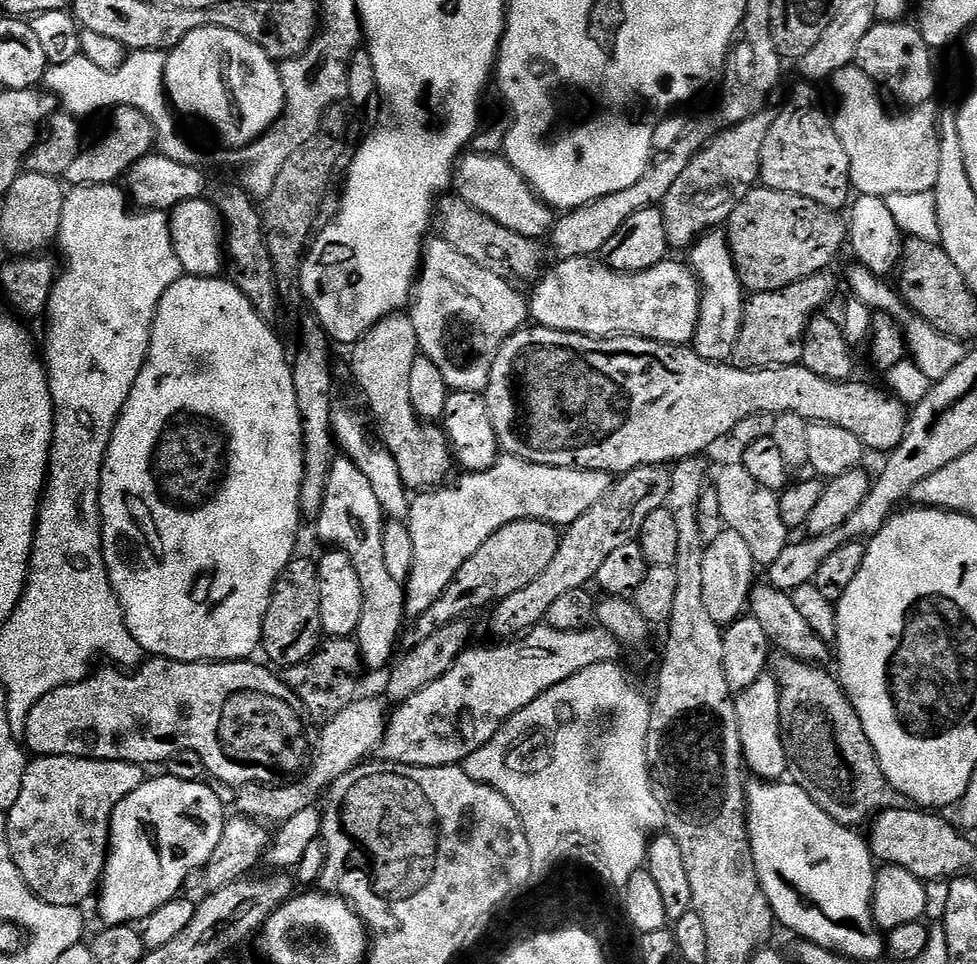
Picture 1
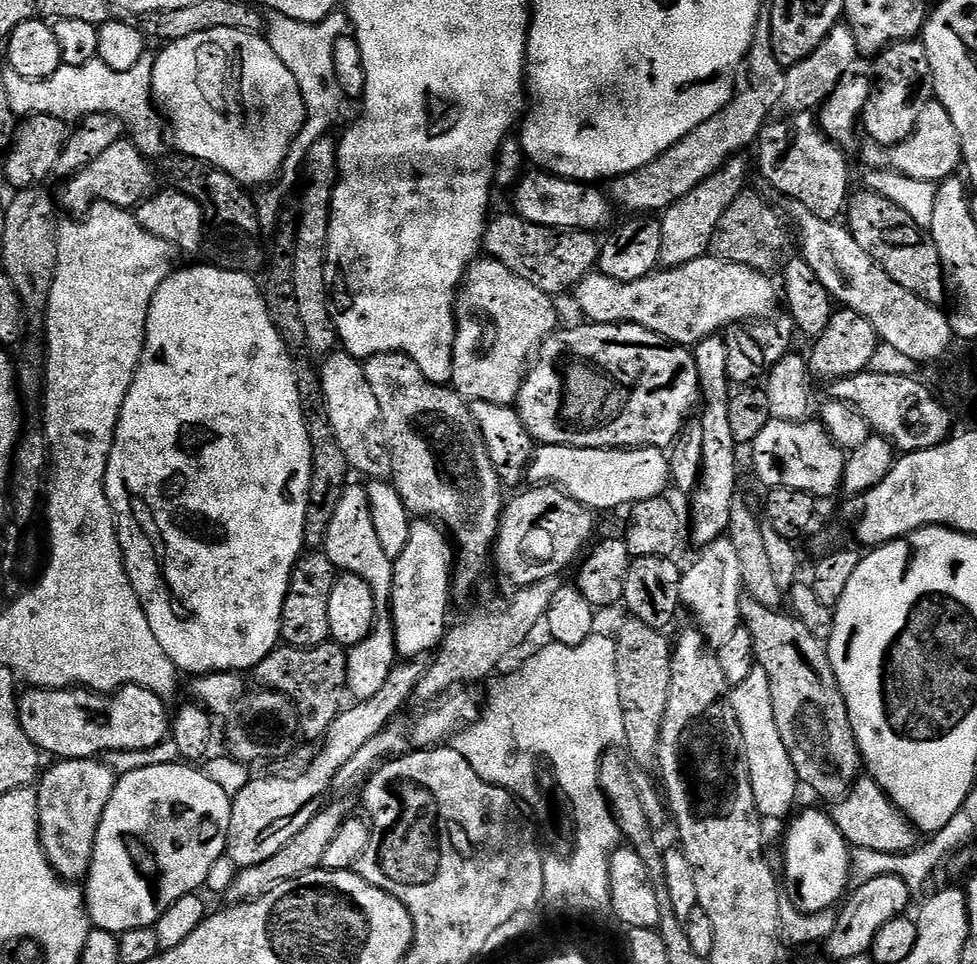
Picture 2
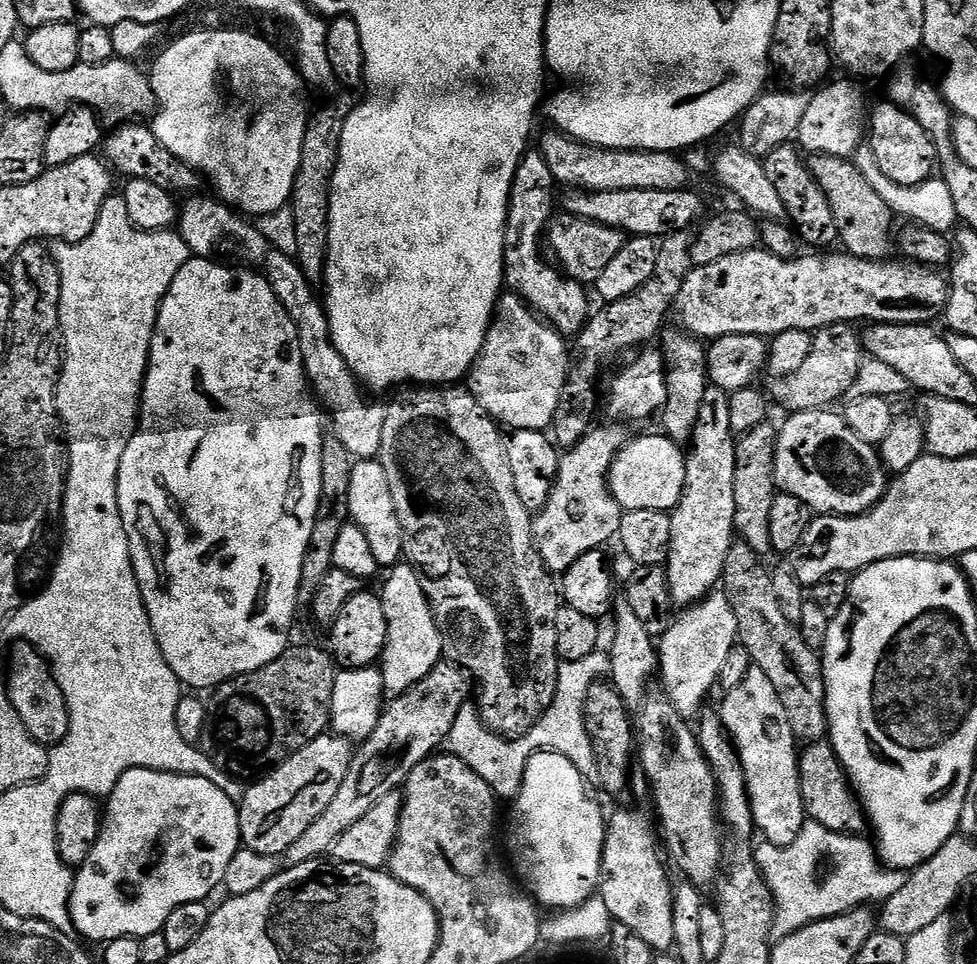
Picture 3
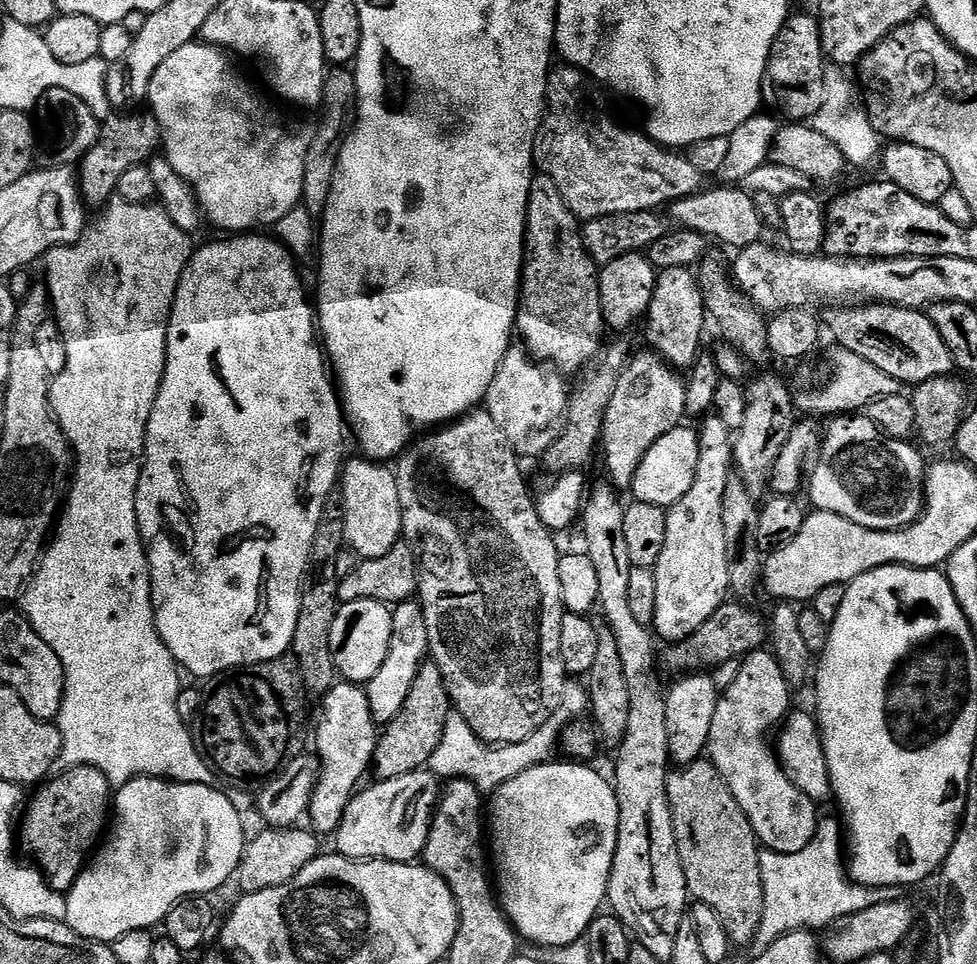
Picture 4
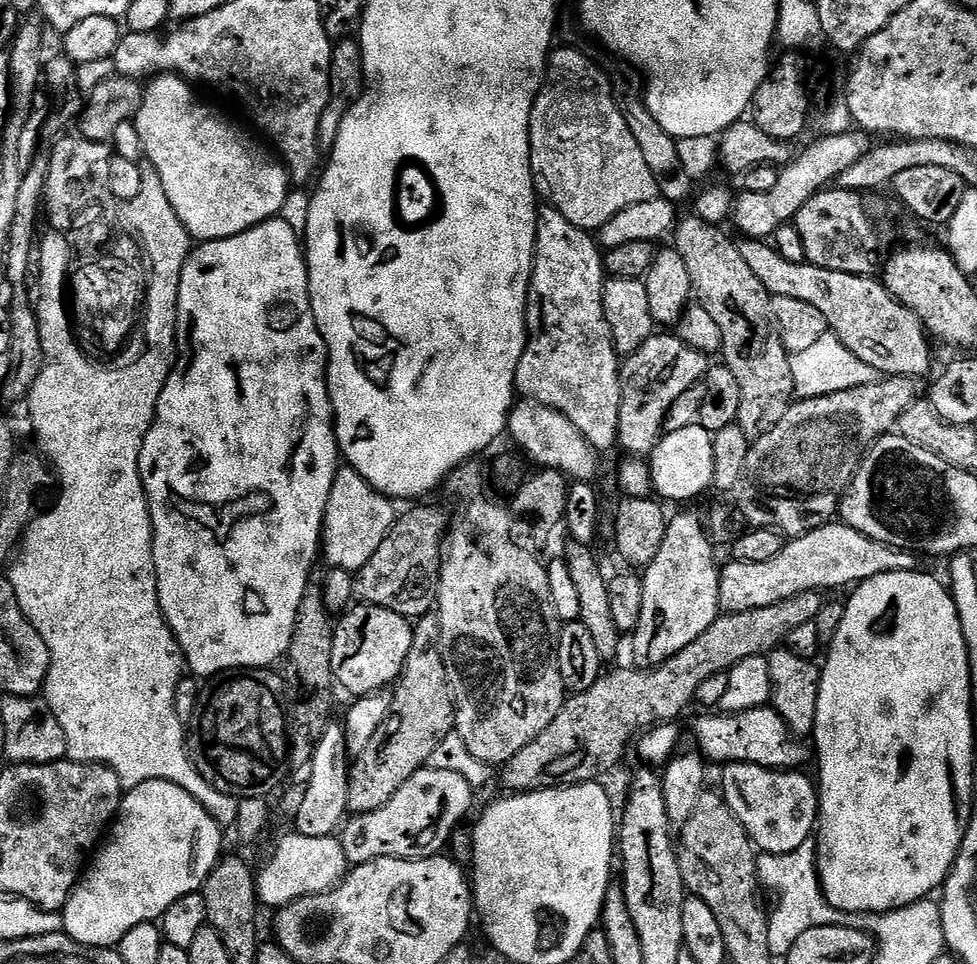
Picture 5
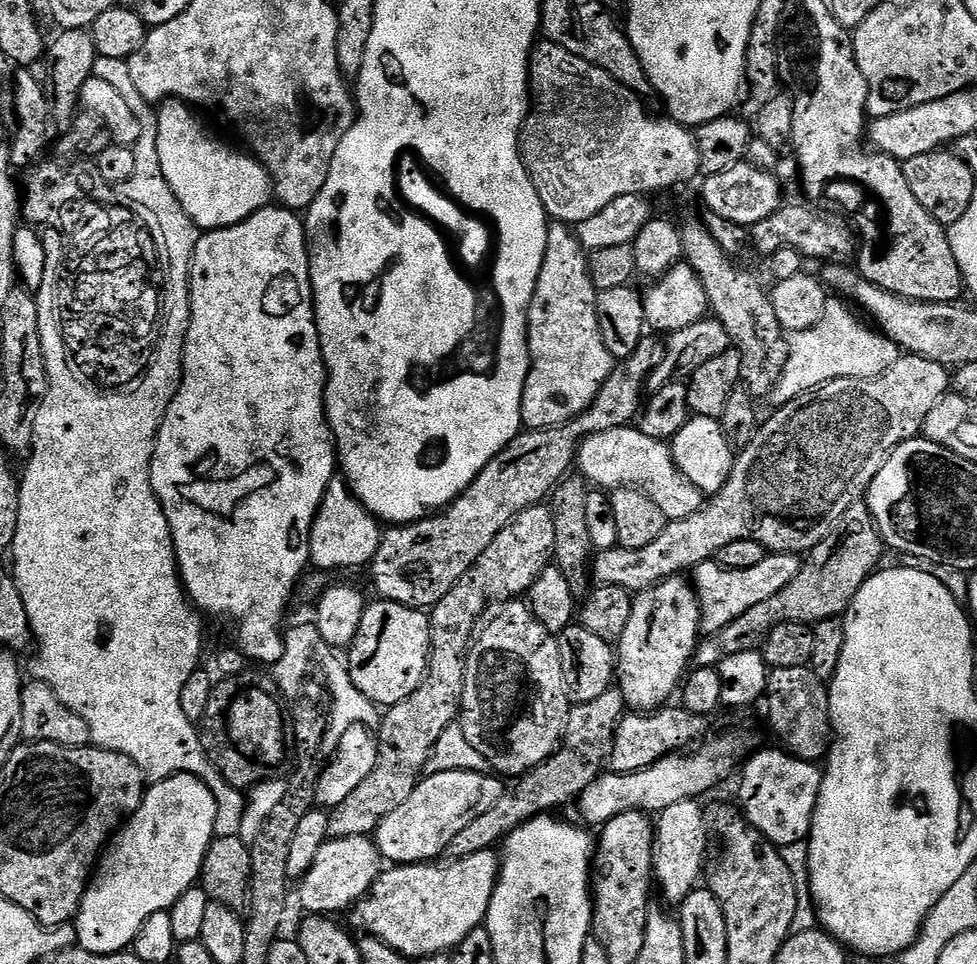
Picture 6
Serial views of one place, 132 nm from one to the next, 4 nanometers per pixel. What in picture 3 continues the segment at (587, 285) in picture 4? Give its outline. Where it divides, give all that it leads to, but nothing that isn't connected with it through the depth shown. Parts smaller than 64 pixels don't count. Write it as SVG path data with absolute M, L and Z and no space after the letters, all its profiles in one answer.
M530 150L520 160L515 172L514 186L511 190L511 202L508 207L506 226L506 250L504 251L504 274L509 285L512 284L523 303L533 312L539 314L553 328L561 333L579 333L588 323L590 307L588 308L589 289L572 280L555 263L544 261L540 253L545 226L550 224L555 215L554 190L557 180L538 150Z

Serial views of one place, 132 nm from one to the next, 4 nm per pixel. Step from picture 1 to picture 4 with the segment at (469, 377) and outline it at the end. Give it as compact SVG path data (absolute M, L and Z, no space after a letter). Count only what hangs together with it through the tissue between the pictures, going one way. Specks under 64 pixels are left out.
M513 346L509 348L506 358L502 358L502 366L498 366L498 374L494 374L494 382L490 382L490 390L486 397L486 410L498 426L502 426L502 434L506 434L506 442L516 452L517 457L524 456L543 457L546 450L562 434L564 419L568 417L569 389L564 389L565 377L557 369L537 362L528 355L523 347Z

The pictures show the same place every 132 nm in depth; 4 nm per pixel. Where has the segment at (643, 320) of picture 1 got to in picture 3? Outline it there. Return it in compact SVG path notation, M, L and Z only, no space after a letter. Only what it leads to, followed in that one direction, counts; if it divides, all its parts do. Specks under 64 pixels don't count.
M757 246L739 252L738 254L730 254L730 258L718 258L718 262L710 262L701 268L693 267L690 275L686 278L686 282L682 282L682 290L678 294L674 308L678 313L680 311L680 320L685 329L693 335L703 338L705 341L711 342L717 340L720 336L726 334L754 334L755 336L763 336L771 338L782 334L786 330L802 330L803 332L817 333L821 328L829 328L832 324L847 324L849 322L857 322L856 320L868 320L872 324L926 324L931 325L932 319L936 315L943 313L948 306L948 294L950 284L947 279L944 280L939 276L937 269L932 266L925 266L919 262L907 262L908 264L899 264L896 258L886 260L867 260L858 256L850 256L847 254L839 254L840 256L805 256L800 254L792 260L783 260L774 254L767 252L763 247Z

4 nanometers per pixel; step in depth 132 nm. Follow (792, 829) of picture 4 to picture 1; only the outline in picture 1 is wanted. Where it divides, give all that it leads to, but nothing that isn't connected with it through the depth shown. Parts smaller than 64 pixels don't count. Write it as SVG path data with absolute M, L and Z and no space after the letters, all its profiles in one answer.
M766 674L736 696L738 734L742 738L744 763L753 777L764 782L780 782L789 775L788 759L780 733L780 688L775 675Z

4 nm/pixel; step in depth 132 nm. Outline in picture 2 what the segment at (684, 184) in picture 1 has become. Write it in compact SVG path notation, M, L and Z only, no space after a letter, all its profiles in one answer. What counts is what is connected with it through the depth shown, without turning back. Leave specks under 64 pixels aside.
M733 158L722 165L702 186L690 190L686 198L674 202L674 206L667 208L659 217L662 230L662 250L660 264L665 269L681 268L698 258L709 255L714 230L718 230L718 222L722 222L722 214L730 210L734 198L738 198L746 191L744 179L748 176L748 164L744 158Z

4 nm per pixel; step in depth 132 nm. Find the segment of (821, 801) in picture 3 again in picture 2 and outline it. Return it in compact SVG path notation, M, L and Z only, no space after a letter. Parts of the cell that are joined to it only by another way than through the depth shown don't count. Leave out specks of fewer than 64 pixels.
M871 778L858 780L851 794L833 807L830 815L844 841L852 848L901 856L904 852L911 852L917 847L917 829L912 827L905 819L904 813L899 812L891 798L884 793L884 789L877 786L875 780Z

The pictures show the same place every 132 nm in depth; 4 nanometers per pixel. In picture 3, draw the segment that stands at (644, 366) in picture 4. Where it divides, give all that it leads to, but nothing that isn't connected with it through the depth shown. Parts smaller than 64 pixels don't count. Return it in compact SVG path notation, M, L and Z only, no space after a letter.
M604 422L601 428L593 427L573 448L567 449L561 455L560 469L556 475L556 481L552 487L550 498L544 508L539 509L534 520L536 542L540 549L540 556L544 559L544 565L553 574L563 574L567 568L574 566L582 554L603 549L607 540L617 539L620 523L624 517L624 509L612 493L612 487L608 484L608 475L616 455L626 447L630 439L625 425L620 422Z

